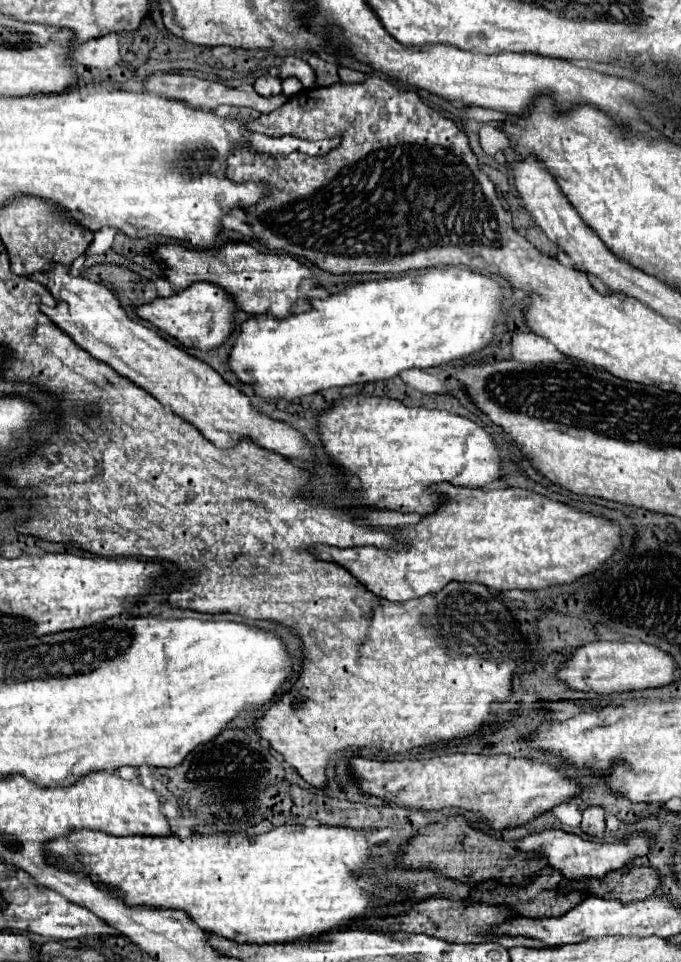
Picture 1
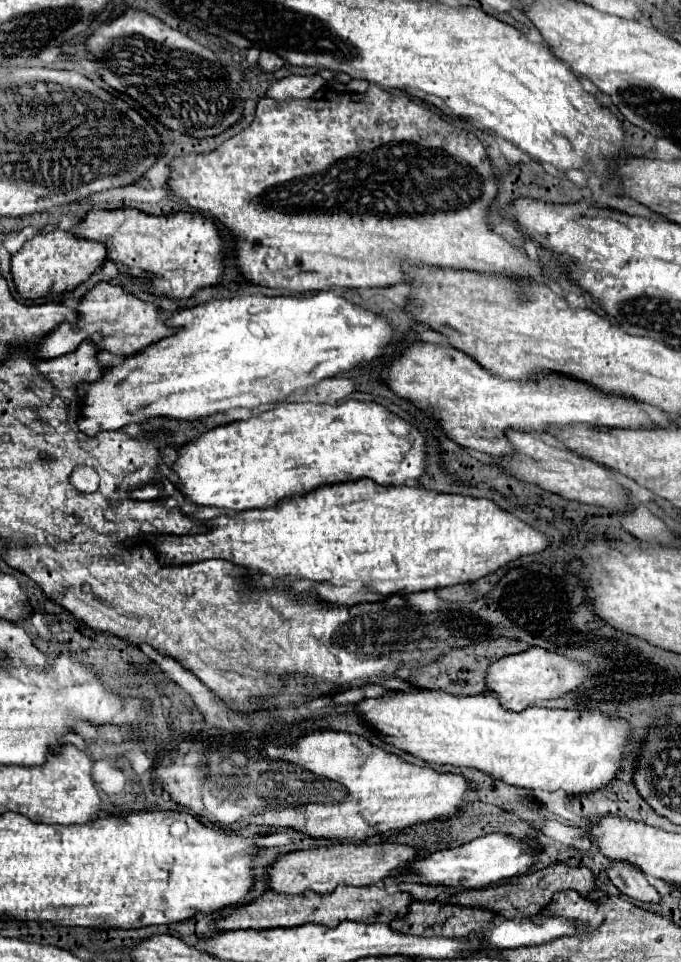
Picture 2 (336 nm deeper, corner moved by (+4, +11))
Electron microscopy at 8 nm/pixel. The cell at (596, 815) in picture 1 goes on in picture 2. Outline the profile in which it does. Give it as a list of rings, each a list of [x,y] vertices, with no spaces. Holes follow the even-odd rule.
[[[609,860],[607,866],[607,876],[609,880],[627,896],[631,896],[633,900],[641,900],[641,902],[659,902],[659,894],[657,890],[647,882],[647,876],[643,872],[639,872],[633,864],[625,864],[625,860]]]

